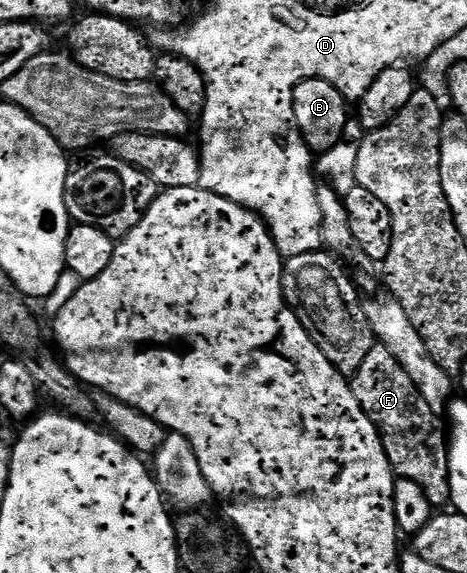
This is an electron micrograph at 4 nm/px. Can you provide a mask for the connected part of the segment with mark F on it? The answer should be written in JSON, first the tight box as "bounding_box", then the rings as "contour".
{"bounding_box":[351,345,451,509],"contour":[[[375,345],[371,353],[367,353],[363,365],[359,365],[359,369],[352,375],[351,386],[363,413],[367,413],[367,417],[371,417],[371,421],[377,426],[389,463],[393,467],[394,476],[415,481],[429,494],[429,500],[434,509],[444,508],[441,506],[449,503],[451,493],[449,484],[450,440],[447,438],[446,428],[445,431],[441,428],[442,420],[431,409],[431,405],[423,401],[423,393],[415,389],[415,381],[407,377],[407,369],[403,369],[403,365],[399,365],[399,361],[391,357],[391,349]]]}

